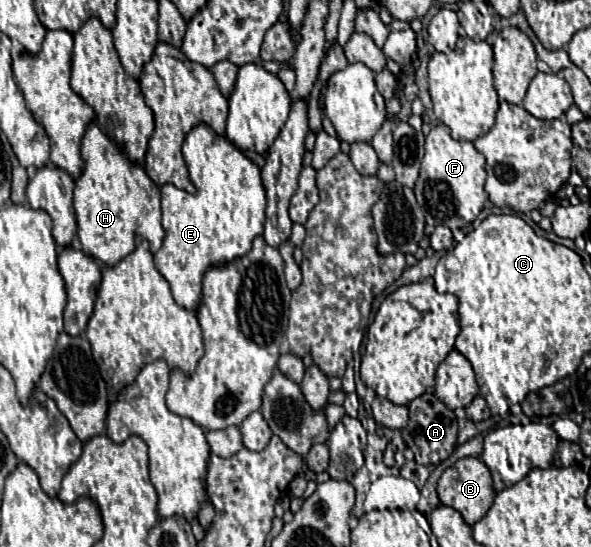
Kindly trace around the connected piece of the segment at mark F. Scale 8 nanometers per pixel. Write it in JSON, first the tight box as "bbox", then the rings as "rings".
{"bbox":[414,124,488,226],"rings":[[[438,124],[426,136],[426,154],[420,168],[420,178],[414,186],[416,200],[426,212],[426,222],[430,226],[446,224],[452,218],[462,218],[470,224],[482,210],[488,194],[484,190],[486,180],[486,158],[474,148],[472,142],[458,142],[450,136],[450,128]]]}

